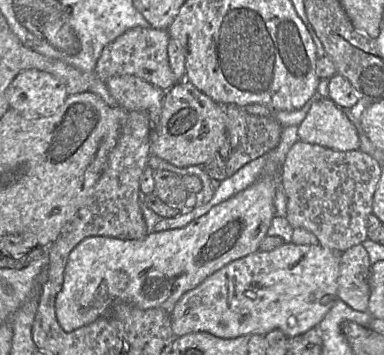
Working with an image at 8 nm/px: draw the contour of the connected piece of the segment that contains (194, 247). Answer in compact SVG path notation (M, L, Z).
M271 164L255 183L182 228L152 231L143 239L137 240L121 240L109 236L84 239L68 256L62 288L55 299L59 325L65 332L73 332L104 316L117 302L129 303L141 309L161 308L170 311L184 293L195 288L209 275L234 260L258 251L275 217L274 198L277 186L278 170Z

